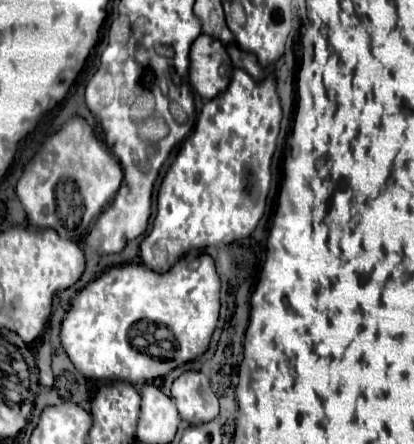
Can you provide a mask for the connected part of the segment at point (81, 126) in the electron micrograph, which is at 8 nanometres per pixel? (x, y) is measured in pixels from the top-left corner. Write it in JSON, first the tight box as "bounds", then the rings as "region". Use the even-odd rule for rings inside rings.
{"bounds":[16,116,124,240],"region":[[[72,116],[60,130],[48,136],[32,160],[26,162],[16,192],[32,226],[54,228],[60,236],[82,240],[96,222],[96,216],[116,196],[122,178],[124,170],[120,160],[112,156],[96,130],[86,124],[82,116]]]}

